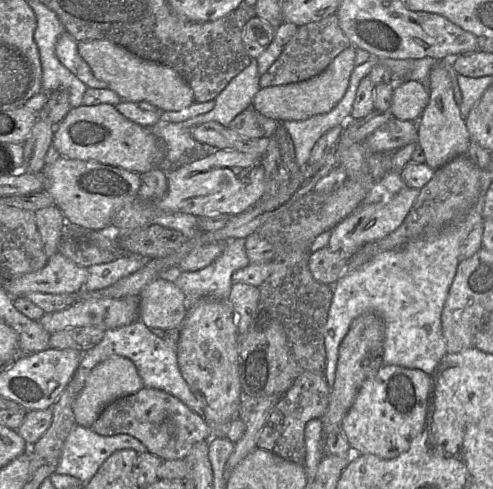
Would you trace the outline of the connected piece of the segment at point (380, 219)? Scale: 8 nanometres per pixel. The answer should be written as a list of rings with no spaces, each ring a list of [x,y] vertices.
[[[406,187],[390,200],[374,204],[361,204],[353,213],[331,229],[328,247],[332,251],[351,257],[363,245],[387,236],[402,224],[419,192],[419,189]]]

